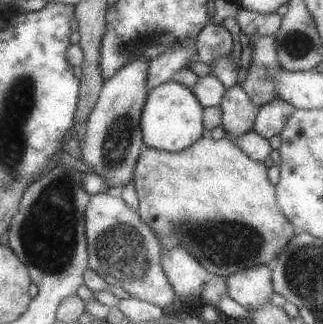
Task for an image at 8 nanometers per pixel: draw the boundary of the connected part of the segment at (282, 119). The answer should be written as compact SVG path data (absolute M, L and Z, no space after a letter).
M280 97L272 98L268 103L259 107L255 117L253 130L267 140L278 135L288 118L297 110L291 103Z

